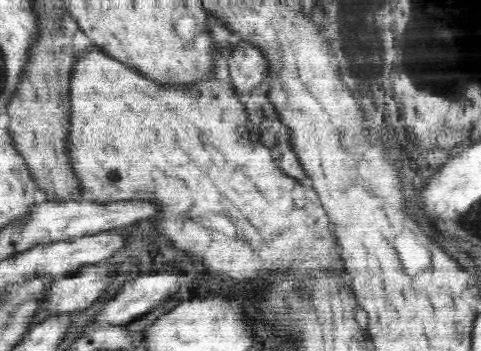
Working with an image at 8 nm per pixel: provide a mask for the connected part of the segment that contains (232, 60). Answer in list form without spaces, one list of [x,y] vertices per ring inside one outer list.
[[[237,40],[228,56],[224,56],[223,63],[227,65],[235,90],[243,94],[254,90],[267,78],[269,62],[263,52],[250,42]]]

